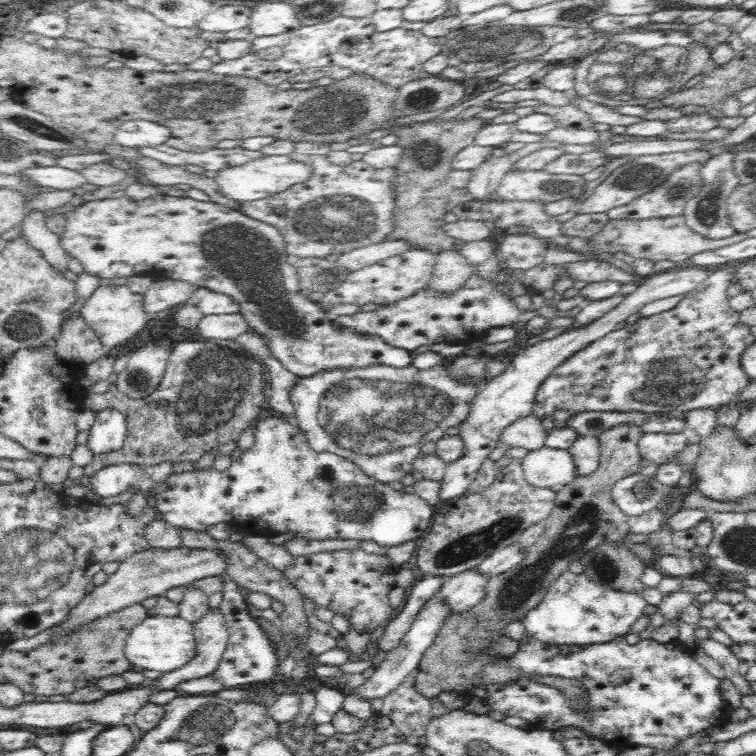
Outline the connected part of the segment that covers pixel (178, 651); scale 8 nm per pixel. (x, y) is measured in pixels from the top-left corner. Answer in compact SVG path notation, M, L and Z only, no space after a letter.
M178 615L176 617L149 616L132 628L123 651L133 666L143 670L167 673L179 669L195 657L193 624Z

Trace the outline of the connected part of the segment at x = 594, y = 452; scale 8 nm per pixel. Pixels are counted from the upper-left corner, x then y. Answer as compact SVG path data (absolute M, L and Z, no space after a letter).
M578 435L567 448L574 459L578 476L590 476L598 470L601 458L598 437Z

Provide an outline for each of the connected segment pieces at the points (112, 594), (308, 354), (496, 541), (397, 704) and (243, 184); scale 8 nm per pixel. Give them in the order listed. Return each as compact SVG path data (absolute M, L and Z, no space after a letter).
M151 547L149 550L136 552L121 562L118 570L108 575L106 582L89 588L84 600L70 610L67 615L68 620L57 628L52 637L66 636L68 632L74 632L76 628L80 628L88 622L130 607L132 604L139 604L147 598L164 596L167 590L185 587L192 581L210 576L220 576L220 574L225 576L226 566L228 566L228 557L220 550L200 550L186 547L168 550Z
M126 196L122 198L112 198L112 200L92 200L92 202L85 202L80 205L80 208L76 207L72 211L68 211L65 215L66 224L64 226L64 232L60 235L60 244L62 248L71 256L80 261L84 270L92 276L99 278L128 278L131 276L146 275L146 276L164 276L166 279L182 280L188 282L188 284L196 288L207 288L210 291L218 292L220 294L228 294L232 297L236 304L239 306L238 312L244 317L244 321L248 323L250 329L254 329L256 333L264 335L266 341L268 341L268 347L272 351L272 355L282 363L284 368L296 374L300 378L306 378L318 372L324 370L336 370L336 368L366 368L366 366L372 366L372 364L386 364L386 366L394 366L394 368L404 368L404 366L410 366L410 354L404 350L404 348L396 348L392 345L386 344L384 340L380 340L378 336L362 336L359 332L356 332L353 328L337 328L333 324L332 318L326 315L326 310L322 309L316 304L312 304L308 298L300 298L300 288L298 288L298 276L296 276L296 268L290 265L286 261L287 244L282 238L280 231L276 227L269 225L260 220L254 220L248 218L245 214L242 214L238 210L228 210L228 206L216 204L214 202L196 202L188 196L180 196L180 198L172 198L172 196L152 196L152 198L146 198L142 202L132 202L128 200Z
M513 460L498 472L496 480L483 492L470 494L470 496L457 497L450 501L439 502L433 508L432 521L426 534L420 538L416 570L422 576L434 575L445 579L460 574L466 570L474 569L485 558L496 550L510 547L518 543L520 536L532 526L548 519L556 507L555 497L557 490L550 488L535 488L526 481L524 470L519 460Z
M414 670L410 673L397 687L396 690L390 691L383 698L383 705L380 714L387 716L396 728L405 734L405 736L414 735L420 738L424 735L428 723L433 719L433 714L430 708L431 699L422 696L415 689L416 675L419 670Z
M264 155L262 158L248 160L244 164L219 170L215 176L219 191L225 198L236 200L236 202L252 202L252 200L280 194L294 184L306 182L312 176L312 165L294 162L288 155Z

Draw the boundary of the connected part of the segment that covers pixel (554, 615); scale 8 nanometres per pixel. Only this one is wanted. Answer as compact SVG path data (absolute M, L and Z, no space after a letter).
M567 569L552 582L540 604L528 612L523 626L530 638L550 645L602 644L630 634L630 627L643 616L646 606L640 593L618 592L592 582L584 573L574 574Z

